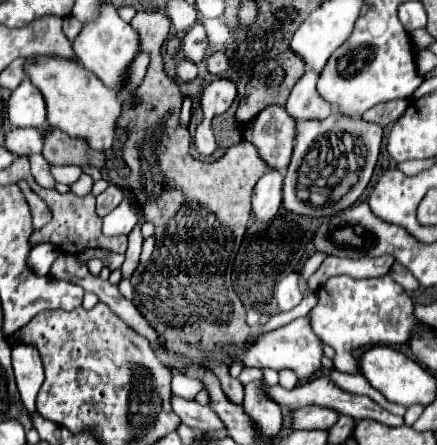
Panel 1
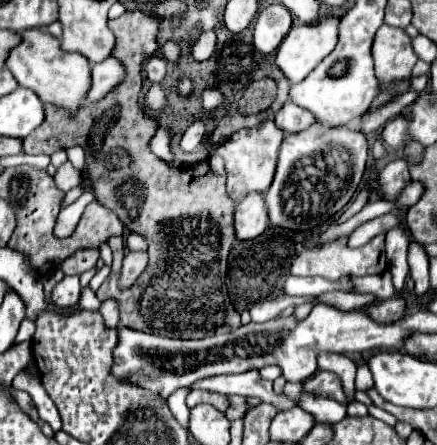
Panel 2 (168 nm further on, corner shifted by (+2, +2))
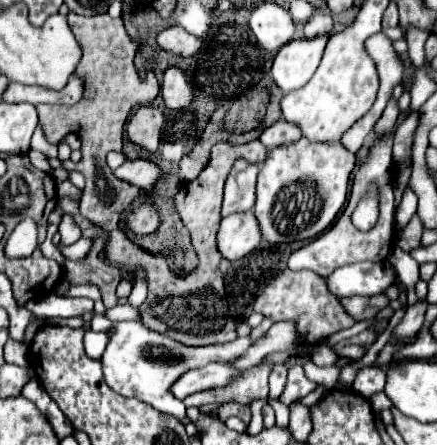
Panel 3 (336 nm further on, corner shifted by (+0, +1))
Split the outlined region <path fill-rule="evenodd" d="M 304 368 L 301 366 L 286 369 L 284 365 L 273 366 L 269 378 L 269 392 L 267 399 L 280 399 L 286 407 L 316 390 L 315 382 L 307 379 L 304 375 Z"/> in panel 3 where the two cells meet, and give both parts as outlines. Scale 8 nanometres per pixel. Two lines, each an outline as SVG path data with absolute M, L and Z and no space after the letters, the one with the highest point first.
M277 364L273 366L272 373L269 378L269 392L267 399L278 399L284 392L287 383L287 369L284 365Z
M301 366L287 369L287 383L284 392L279 398L286 407L290 407L290 404L298 400L298 398L304 397L316 390L318 385L307 379L304 372L304 368Z

